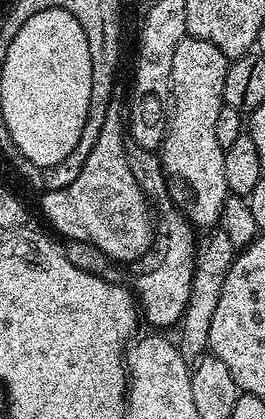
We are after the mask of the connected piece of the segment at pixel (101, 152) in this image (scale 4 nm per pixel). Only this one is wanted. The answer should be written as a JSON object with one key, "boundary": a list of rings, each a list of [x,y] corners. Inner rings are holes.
{"boundary":[[[117,87],[113,91],[105,111],[105,123],[101,123],[101,135],[97,135],[97,143],[93,143],[93,151],[89,151],[81,175],[77,175],[69,187],[48,189],[42,195],[43,213],[48,223],[60,233],[60,238],[88,241],[115,261],[135,263],[151,248],[153,213],[147,194],[137,187],[137,179],[133,179],[133,171],[129,171],[124,105],[128,97],[126,88]]]}

